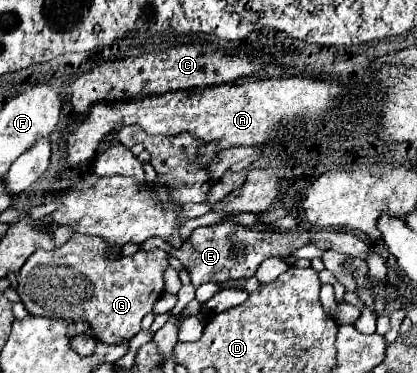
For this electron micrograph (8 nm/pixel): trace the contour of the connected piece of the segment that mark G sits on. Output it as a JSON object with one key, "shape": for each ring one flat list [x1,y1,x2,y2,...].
{"shape":[[74,234,64,246,54,250,34,252,18,274,18,294,26,304,26,310,34,316,46,318,64,318,64,320,86,320,94,336,104,344,114,344,130,340,138,330,142,318,152,312,156,300,164,292,164,270,170,266,170,254,164,250,138,250,136,256,118,256,112,258,108,250,114,250,106,240,86,234]]}

